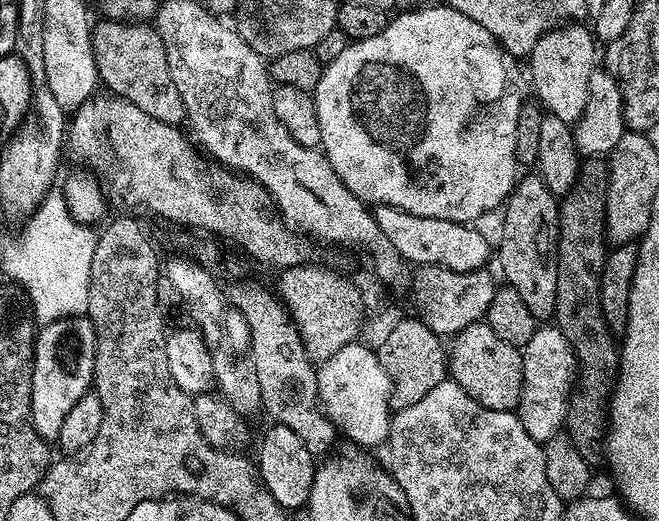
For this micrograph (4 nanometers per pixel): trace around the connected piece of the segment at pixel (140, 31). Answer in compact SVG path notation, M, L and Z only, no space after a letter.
M106 18L101 24L92 24L92 40L94 62L97 63L99 83L111 95L120 96L126 102L138 106L142 114L150 114L150 118L158 118L158 122L180 126L185 123L184 103L170 78L170 66L166 62L166 50L159 32L148 22L129 22L124 18Z

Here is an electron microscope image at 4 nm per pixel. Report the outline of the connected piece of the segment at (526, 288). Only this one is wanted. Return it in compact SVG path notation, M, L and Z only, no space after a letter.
M538 174L521 175L503 205L504 225L500 228L500 268L507 287L518 290L526 310L537 321L548 322L556 315L558 294L558 197Z

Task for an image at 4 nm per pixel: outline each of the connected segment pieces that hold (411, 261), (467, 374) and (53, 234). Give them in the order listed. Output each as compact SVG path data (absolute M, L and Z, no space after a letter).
M385 204L375 209L374 215L380 233L409 265L437 264L455 272L475 272L487 265L484 263L488 260L488 240L472 224L459 224L442 218L422 218Z
M486 322L466 326L461 332L451 337L450 347L447 349L447 375L474 402L486 406L490 410L499 412L513 411L520 403L522 394L522 358L521 349L510 346L490 330Z
M56 190L44 197L26 223L20 237L4 248L4 268L12 275L9 277L27 292L32 313L41 325L64 316L81 315L88 307L90 262L94 258L97 233L70 215L63 195Z

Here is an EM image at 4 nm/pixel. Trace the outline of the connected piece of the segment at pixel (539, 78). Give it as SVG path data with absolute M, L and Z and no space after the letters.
M572 22L567 26L553 27L538 38L530 57L535 99L548 116L569 126L575 125L582 110L586 110L590 74L598 68L598 41L584 26L583 23Z

